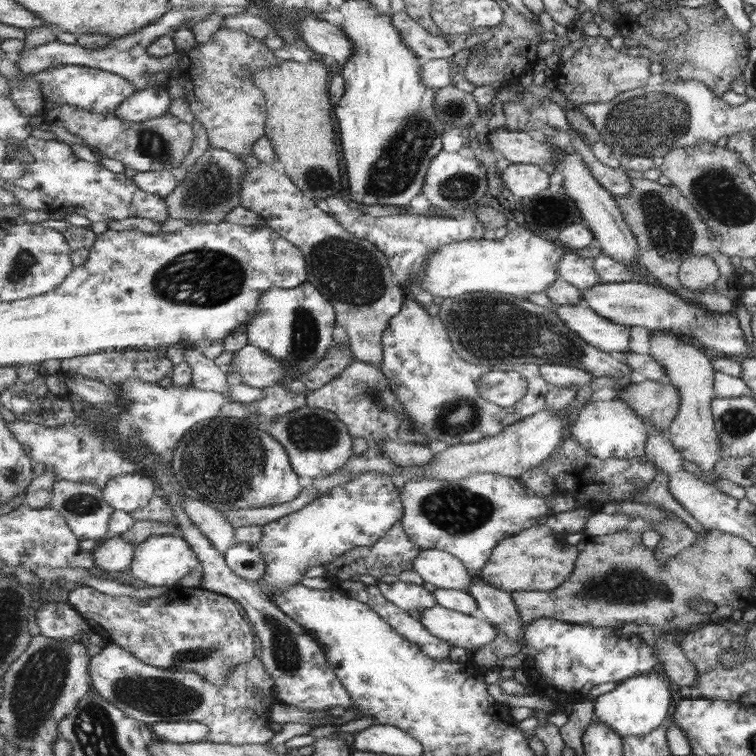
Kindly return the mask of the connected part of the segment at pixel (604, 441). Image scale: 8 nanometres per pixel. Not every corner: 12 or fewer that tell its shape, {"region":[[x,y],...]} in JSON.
{"region":[[623,399],[585,404],[570,430],[591,455],[646,456],[648,424]]}

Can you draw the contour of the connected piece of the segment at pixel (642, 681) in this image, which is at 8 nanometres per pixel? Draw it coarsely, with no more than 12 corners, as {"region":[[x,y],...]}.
{"region":[[629,678],[594,704],[593,723],[622,738],[647,736],[667,720],[672,682]]}

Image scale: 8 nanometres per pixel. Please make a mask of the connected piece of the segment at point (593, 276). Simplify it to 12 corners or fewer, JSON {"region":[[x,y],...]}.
{"region":[[572,250],[561,260],[561,279],[582,291],[604,283],[593,257]]}

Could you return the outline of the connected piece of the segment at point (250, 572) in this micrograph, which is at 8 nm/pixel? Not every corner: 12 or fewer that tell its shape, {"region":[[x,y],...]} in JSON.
{"region":[[235,541],[225,553],[233,572],[261,582],[267,571],[255,544]]}

